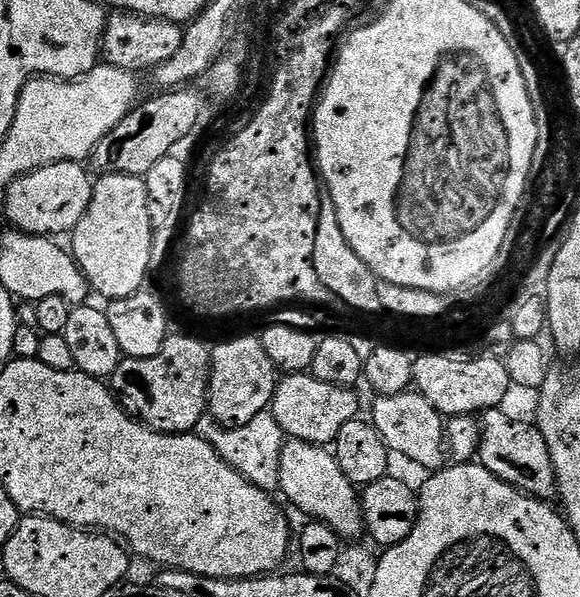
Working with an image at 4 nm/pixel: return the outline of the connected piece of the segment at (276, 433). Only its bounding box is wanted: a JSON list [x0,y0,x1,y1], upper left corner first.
[195,409,287,493]

